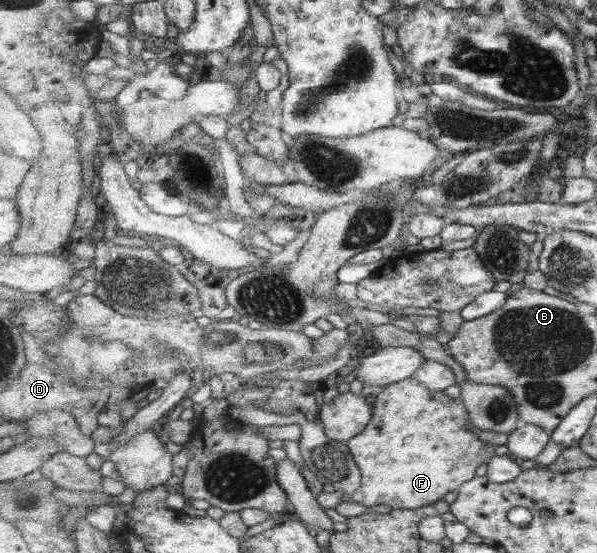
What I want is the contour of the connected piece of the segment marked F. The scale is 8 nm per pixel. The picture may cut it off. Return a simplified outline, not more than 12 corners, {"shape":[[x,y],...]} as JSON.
{"shape":[[384,386],[347,446],[350,500],[416,510],[477,477],[495,445],[463,399]]}

